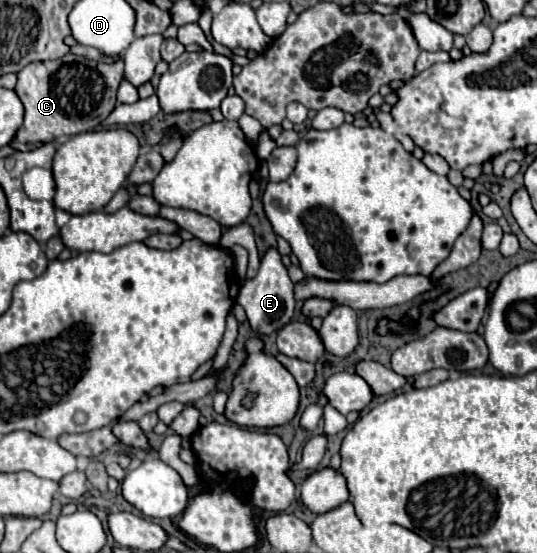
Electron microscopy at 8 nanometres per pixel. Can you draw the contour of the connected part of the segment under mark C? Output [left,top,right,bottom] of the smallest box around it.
[16,53,122,143]

